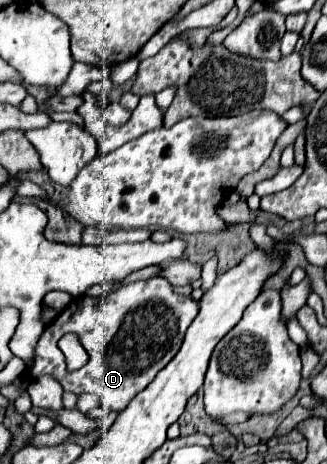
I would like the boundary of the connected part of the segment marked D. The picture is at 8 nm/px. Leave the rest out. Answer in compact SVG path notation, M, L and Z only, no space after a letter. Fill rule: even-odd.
M165 278L129 282L105 298L73 298L39 338L33 366L27 376L29 380L45 374L53 376L65 392L95 394L103 408L121 412L141 390L145 390L145 386L149 386L157 372L173 360L181 348L185 330L197 312L197 302L175 294ZM67 332L75 332L89 352L89 362L75 372L67 370L65 356L57 348L57 340Z

